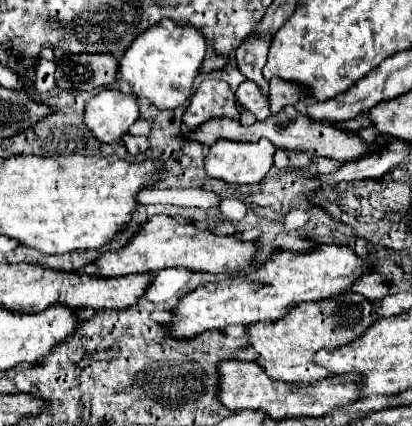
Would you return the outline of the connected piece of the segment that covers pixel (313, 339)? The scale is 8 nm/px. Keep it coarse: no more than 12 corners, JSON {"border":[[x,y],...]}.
{"border":[[346,292],[302,302],[248,326],[258,364],[274,380],[332,376],[314,362],[378,320]]}

